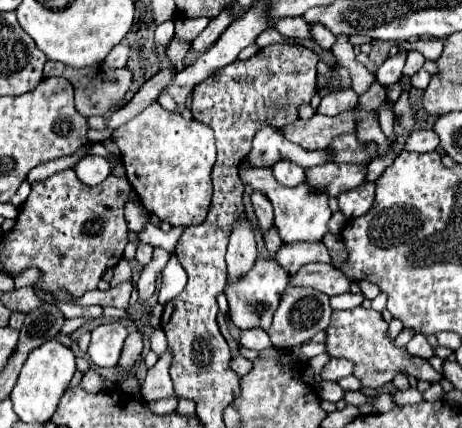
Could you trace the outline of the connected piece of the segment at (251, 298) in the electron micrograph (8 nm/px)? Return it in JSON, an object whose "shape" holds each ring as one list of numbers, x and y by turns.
{"shape":[[257,259,253,271,249,271,239,283,233,283,225,295,231,309,231,319,239,329,263,329,271,327,271,317,279,307,281,295,287,287,287,273,275,259]]}

